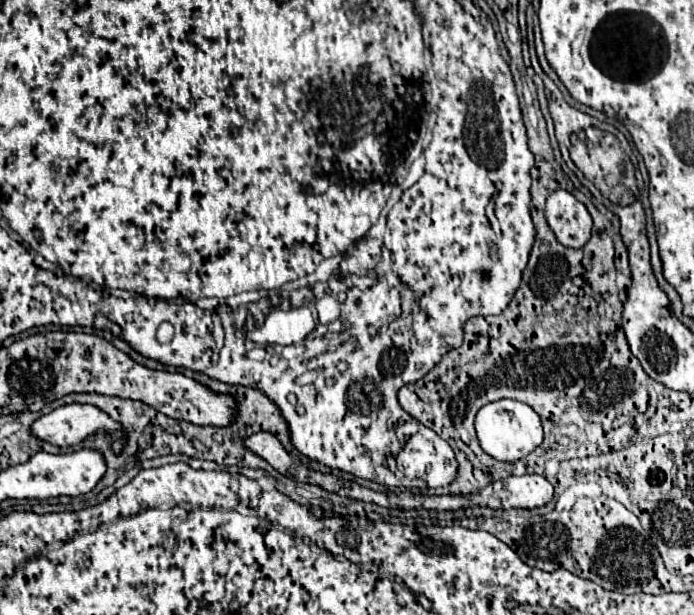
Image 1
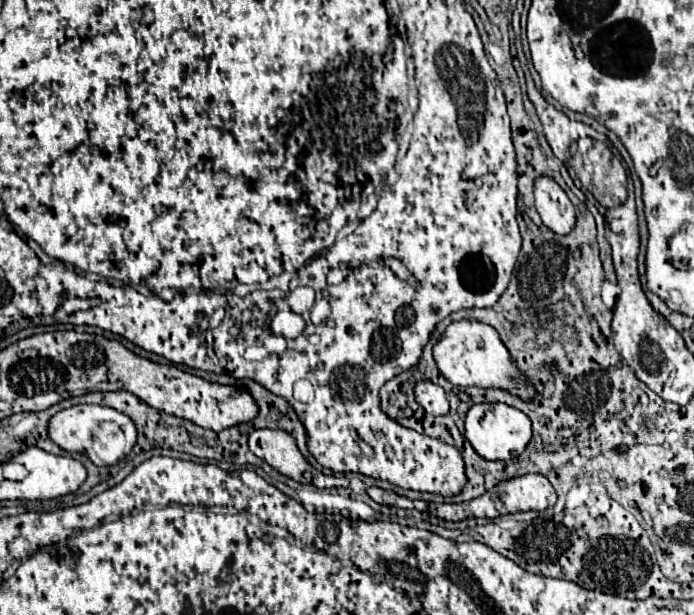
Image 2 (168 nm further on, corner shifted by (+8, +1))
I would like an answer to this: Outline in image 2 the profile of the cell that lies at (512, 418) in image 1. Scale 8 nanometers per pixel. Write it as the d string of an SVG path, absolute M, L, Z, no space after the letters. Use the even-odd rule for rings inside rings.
M474 404L466 414L466 432L464 436L472 444L472 448L486 460L510 460L524 452L526 444L532 438L530 418L508 404Z

